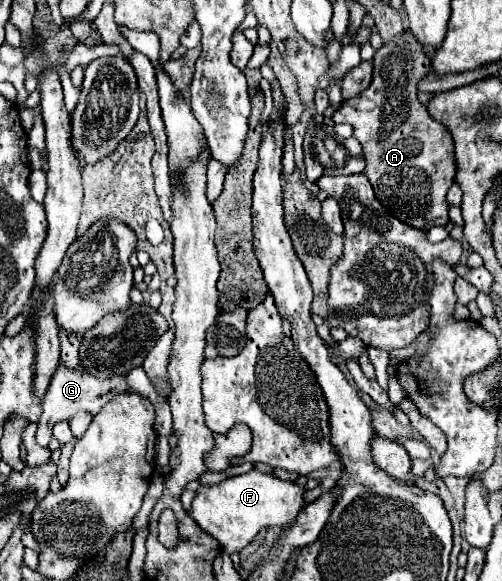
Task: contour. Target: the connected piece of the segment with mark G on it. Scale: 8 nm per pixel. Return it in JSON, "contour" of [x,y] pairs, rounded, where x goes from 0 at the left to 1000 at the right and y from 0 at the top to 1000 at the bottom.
{"contour":[[[127,623],[116,627],[104,654],[100,654],[100,664],[96,664],[96,675],[88,678],[84,685],[84,716],[80,716],[80,726],[76,726],[76,744],[72,744],[72,757],[80,768],[96,768],[100,754],[104,754],[104,737],[108,730],[116,726],[139,726],[139,719],[151,713],[151,709],[175,709],[175,713],[195,713],[203,706],[203,699],[211,692],[219,692],[219,685],[243,678],[255,671],[255,661],[251,661],[251,651],[243,644],[231,644],[223,651],[211,651],[211,654],[199,654],[191,647],[183,647],[175,637],[163,633],[163,627],[155,627],[151,633],[135,633]]]}

